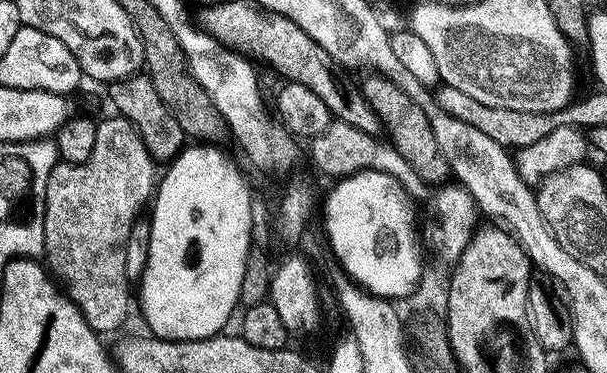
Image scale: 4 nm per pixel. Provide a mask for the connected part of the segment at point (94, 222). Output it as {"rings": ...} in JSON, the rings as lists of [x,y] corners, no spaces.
{"rings":[[[113,116],[99,124],[96,151],[92,151],[92,159],[88,159],[88,163],[60,163],[45,178],[48,183],[44,223],[45,264],[70,302],[80,311],[80,315],[84,315],[88,327],[92,327],[92,331],[99,335],[116,332],[130,317],[132,283],[126,274],[128,243],[134,237],[134,228],[140,224],[141,217],[138,216],[145,209],[147,212],[160,184],[159,166],[144,145],[144,139],[140,139],[134,124],[124,116]]]}

